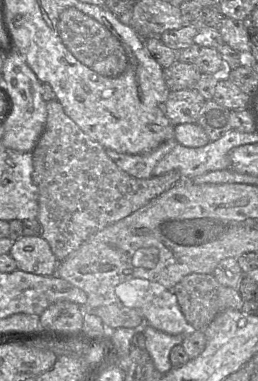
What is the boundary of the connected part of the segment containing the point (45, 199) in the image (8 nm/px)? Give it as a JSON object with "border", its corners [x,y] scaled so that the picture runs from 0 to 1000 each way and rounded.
{"border":[[[221,260],[182,268],[178,331],[124,396],[124,420],[124,472],[147,496],[143,575],[163,596],[159,619],[194,643],[225,688],[256,680],[364,612],[500,567],[713,470],[678,446],[570,470],[535,470],[496,459],[415,409],[395,381],[353,365],[260,304]]]}

